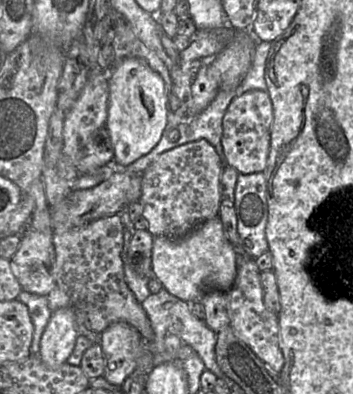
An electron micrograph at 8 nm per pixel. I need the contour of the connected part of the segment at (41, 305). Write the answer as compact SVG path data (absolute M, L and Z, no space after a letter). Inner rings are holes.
M22 290L17 299L27 306L34 328L30 353L39 354L41 337L52 313L48 306L47 296Z

